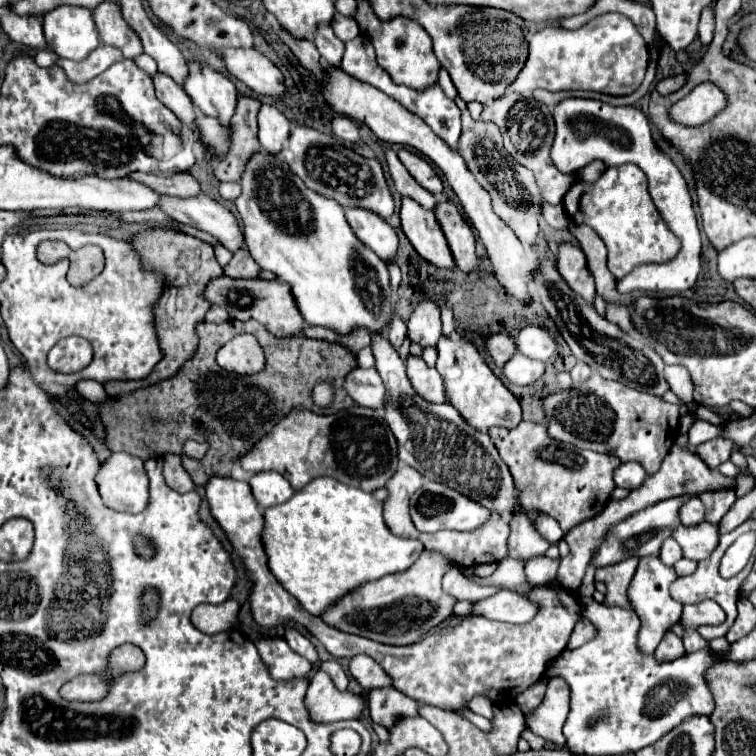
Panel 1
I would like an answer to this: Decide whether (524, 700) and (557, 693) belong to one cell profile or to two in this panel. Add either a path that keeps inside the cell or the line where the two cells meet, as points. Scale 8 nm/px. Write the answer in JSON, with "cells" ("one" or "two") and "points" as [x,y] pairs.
{"cells":"two","points":[[525,717],[526,714],[530,714],[534,708],[538,708],[542,704],[547,690],[546,681]]}

